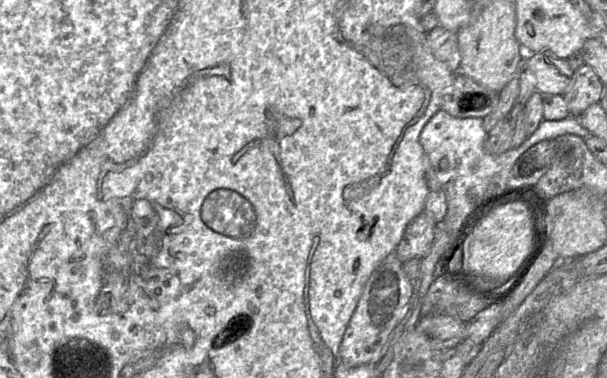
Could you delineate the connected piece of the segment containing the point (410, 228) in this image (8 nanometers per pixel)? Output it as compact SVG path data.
M424 211L407 226L395 253L401 263L423 259L435 239L437 223Z

